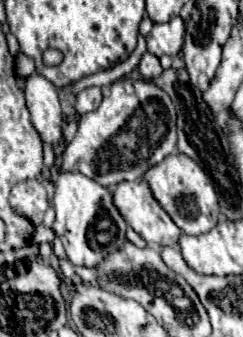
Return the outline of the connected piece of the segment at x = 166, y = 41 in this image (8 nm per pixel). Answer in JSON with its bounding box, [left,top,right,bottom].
[146,17,184,57]

